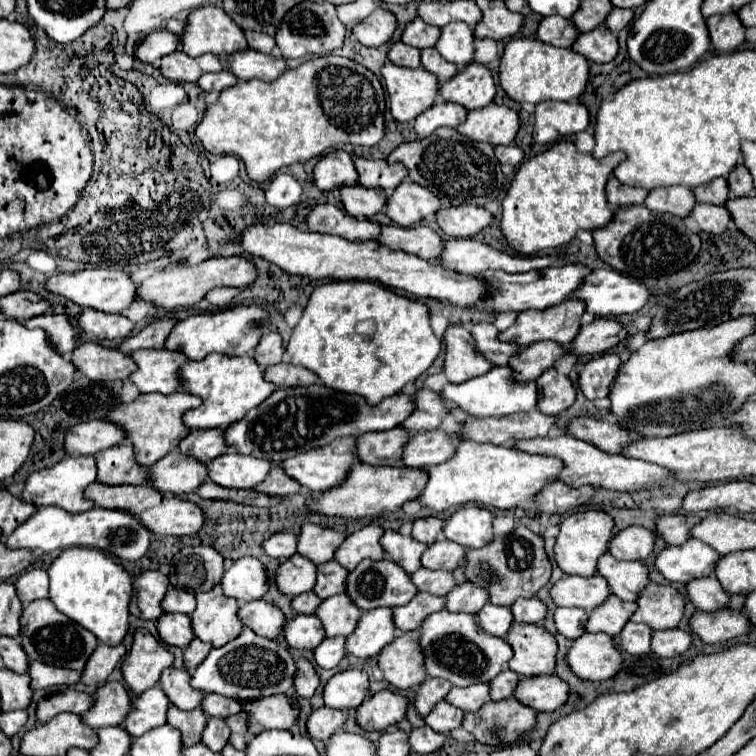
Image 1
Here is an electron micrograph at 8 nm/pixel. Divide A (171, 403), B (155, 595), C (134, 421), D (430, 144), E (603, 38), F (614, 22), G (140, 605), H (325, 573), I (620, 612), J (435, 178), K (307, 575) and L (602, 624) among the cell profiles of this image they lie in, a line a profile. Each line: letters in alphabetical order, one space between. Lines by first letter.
A C
B G
D J
E
F
H
I L
K

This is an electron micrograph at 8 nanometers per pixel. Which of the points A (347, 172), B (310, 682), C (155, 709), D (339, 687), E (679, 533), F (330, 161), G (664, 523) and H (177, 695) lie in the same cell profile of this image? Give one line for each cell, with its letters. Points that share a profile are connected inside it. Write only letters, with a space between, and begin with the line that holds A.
A F
B
C
D
E G
H

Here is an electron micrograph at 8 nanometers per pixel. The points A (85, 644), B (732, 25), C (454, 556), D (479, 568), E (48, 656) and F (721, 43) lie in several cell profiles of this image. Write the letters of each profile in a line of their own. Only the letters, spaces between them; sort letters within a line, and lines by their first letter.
A E
B F
C
D

